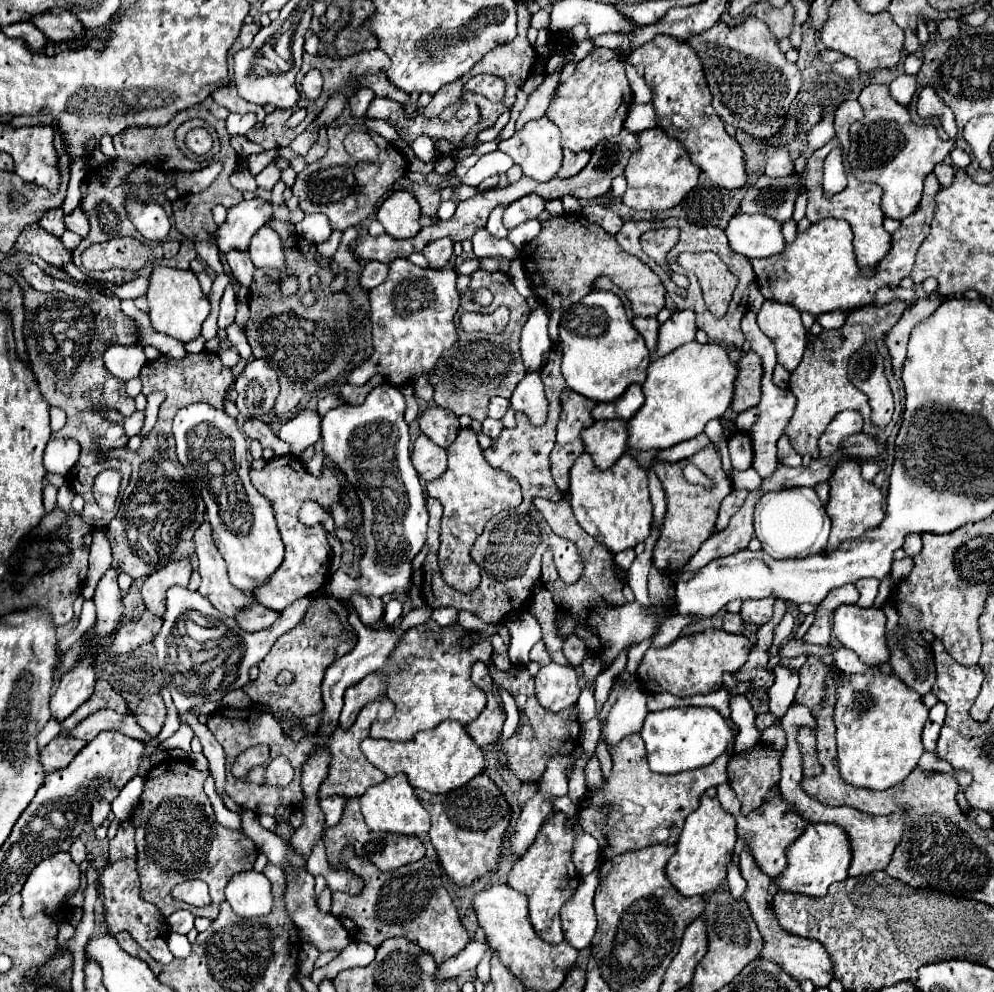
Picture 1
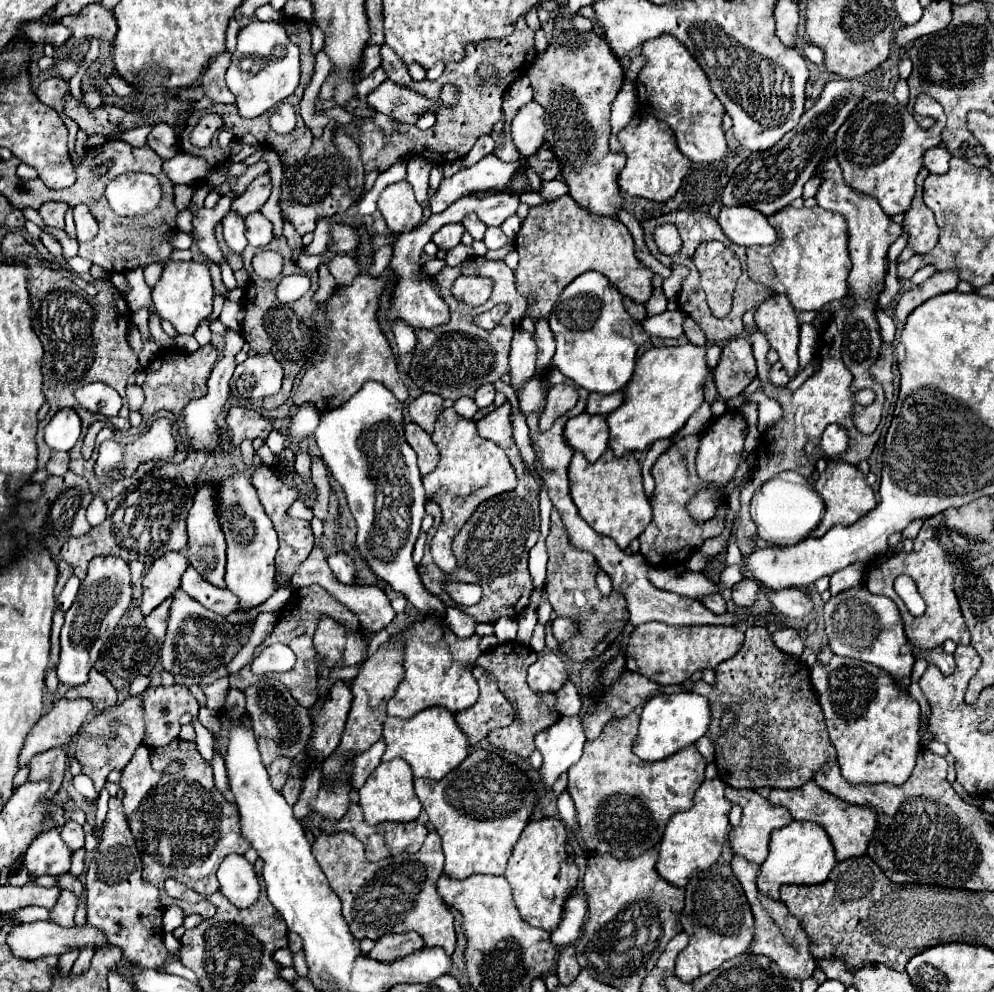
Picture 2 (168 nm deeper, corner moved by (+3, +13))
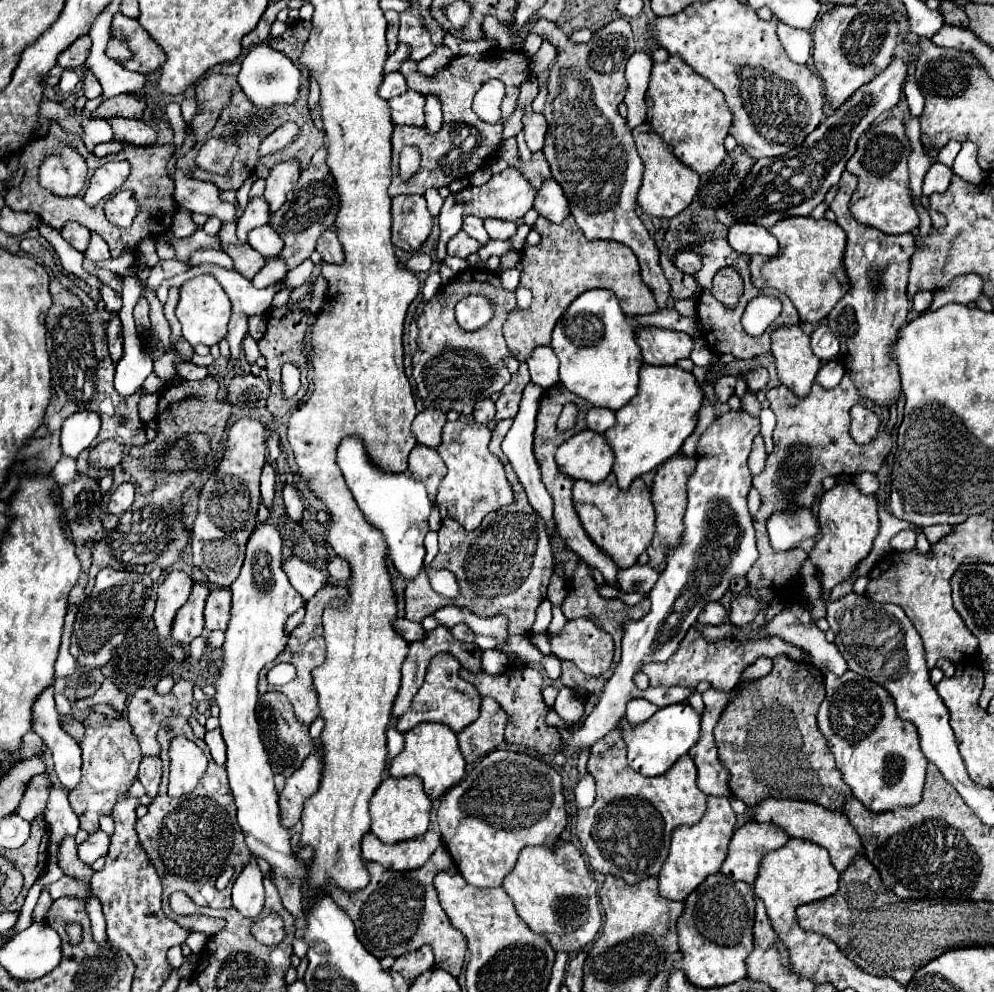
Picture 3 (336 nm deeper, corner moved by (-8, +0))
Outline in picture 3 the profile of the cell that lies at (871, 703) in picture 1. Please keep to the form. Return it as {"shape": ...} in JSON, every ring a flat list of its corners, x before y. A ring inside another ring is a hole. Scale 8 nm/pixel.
{"shape":[[853,671,843,677,827,673,825,687,827,695,817,711,817,725,853,797,873,813,917,805,925,783,927,759,919,747,915,725,897,717,893,697,881,685]]}

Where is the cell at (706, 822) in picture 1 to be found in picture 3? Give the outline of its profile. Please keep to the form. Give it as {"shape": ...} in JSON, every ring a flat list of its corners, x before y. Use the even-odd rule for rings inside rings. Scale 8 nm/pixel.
{"shape":[[707,797,707,809,701,821,693,827,679,827,671,837,669,857,665,859,659,873,659,895,671,901,685,901,691,891,695,891,707,875,721,869,727,857,727,845,735,831,735,813,729,805,729,797]]}

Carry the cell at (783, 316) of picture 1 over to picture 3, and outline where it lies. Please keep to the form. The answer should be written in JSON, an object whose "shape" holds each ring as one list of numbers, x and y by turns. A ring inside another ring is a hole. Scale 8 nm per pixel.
{"shape":[[781,325,771,335,771,353,775,357,777,375,797,397,807,397,811,383,821,367,809,345,809,335,799,325]]}

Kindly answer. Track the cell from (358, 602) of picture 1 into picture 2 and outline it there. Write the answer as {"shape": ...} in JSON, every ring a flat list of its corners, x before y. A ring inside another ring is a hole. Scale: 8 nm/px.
{"shape":[[338,552,336,556,330,556,328,558,328,564,334,572,334,576,342,582,342,584,356,584,356,566,352,562,352,558,348,554,342,554]]}

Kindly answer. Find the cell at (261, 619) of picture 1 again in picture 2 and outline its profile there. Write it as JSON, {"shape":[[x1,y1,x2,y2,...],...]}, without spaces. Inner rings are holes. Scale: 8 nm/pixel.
{"shape":[[192,566,184,572,180,588,216,614,228,616,230,612,240,610,240,600,236,600,236,594,232,594,230,590,220,590,220,588,212,586]]}

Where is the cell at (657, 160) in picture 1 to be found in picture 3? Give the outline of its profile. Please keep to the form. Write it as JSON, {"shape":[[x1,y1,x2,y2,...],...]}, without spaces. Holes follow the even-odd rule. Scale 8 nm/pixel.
{"shape":[[637,129,635,131,635,143,637,143,637,151,639,157,643,159,643,181,641,181,641,189,637,195,637,203,643,209,643,213,649,213,653,217,675,217,679,215,695,197,697,187,699,187,699,175,689,169,687,165,683,165,673,153,671,149,667,149,667,145,663,143,661,137,657,137,655,131,651,129]]}

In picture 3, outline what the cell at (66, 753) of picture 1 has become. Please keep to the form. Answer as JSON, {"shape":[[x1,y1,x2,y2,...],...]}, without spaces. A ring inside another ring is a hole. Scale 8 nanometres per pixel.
{"shape":[[35,775,27,783,25,795,17,807,17,815,23,817,25,821,33,821,37,815,45,813,45,803,49,795,49,783,45,775]]}

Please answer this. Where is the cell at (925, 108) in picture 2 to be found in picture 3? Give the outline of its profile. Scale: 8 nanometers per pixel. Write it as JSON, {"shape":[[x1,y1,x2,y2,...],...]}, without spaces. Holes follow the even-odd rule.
{"shape":[[889,117,883,123,871,127,861,135,855,155,849,159,847,169,859,177,859,157,861,157,861,179,851,197,851,215,861,225,875,227,887,235,911,233,919,225,919,215,909,197,909,177,907,177,907,159,911,153,909,139,901,119],[901,165,901,167,895,167]]}

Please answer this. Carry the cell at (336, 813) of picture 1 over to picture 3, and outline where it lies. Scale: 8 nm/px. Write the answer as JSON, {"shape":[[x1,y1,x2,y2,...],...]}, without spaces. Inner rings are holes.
{"shape":[[395,727,387,729,387,749,389,749,389,761,397,757,397,753,401,753,403,749,403,735]]}

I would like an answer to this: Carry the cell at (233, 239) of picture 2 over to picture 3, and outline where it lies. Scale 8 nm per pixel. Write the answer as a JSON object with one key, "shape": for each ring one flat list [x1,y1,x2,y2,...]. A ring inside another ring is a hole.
{"shape":[[263,195,251,197,243,215,237,219,237,237,241,241,247,241,247,233,259,225,265,225,267,221,269,221,267,201,263,201]]}

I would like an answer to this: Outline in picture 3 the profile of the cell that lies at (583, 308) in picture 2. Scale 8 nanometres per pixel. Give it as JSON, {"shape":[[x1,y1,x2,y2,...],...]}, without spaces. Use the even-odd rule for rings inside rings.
{"shape":[[591,289,581,293,575,303,565,309,563,317,559,317,551,335,551,349,561,363,559,381,591,405,617,411,635,397,639,385,637,373,643,365,641,349,635,343,633,325,623,315,611,291]]}

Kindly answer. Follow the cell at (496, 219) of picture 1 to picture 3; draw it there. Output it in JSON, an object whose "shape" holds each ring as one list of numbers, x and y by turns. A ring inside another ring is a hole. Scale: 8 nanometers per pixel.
{"shape":[[516,268,506,269,500,273,500,279,503,287,514,291,519,284,521,272]]}

